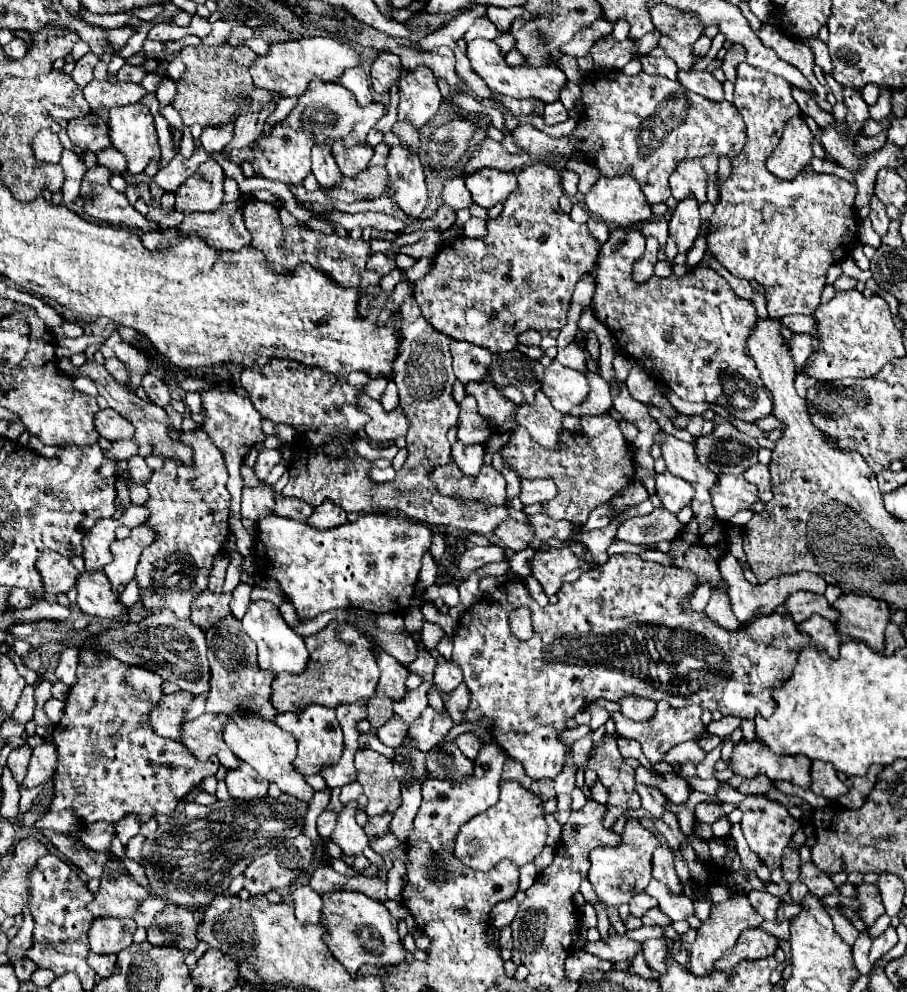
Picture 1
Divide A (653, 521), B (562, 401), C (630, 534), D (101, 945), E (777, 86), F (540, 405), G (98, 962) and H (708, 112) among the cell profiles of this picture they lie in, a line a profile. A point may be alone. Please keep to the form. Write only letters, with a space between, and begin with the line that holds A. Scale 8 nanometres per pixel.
A C
B
D
E
F
G
H

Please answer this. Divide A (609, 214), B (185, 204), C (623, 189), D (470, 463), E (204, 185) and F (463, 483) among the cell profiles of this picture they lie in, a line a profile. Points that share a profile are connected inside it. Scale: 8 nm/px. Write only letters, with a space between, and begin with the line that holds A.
A C
B E
D
F

